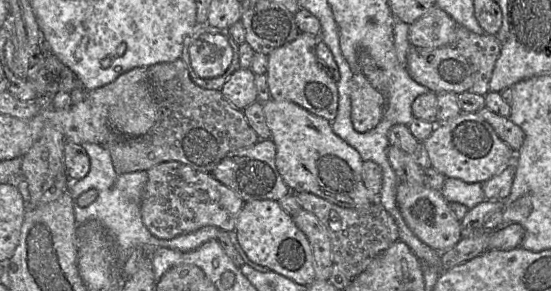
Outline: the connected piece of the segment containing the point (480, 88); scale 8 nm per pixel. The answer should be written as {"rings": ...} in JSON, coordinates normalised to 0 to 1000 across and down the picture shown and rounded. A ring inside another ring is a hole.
{"rings":[[[829,82],[826,131],[813,158],[822,158],[853,220],[858,254],[853,313],[880,330],[907,186],[907,148],[898,120],[869,120]]]}

